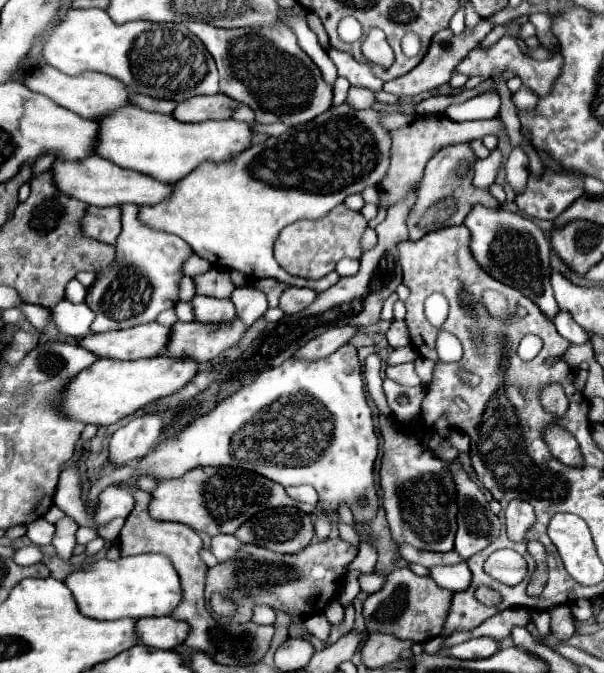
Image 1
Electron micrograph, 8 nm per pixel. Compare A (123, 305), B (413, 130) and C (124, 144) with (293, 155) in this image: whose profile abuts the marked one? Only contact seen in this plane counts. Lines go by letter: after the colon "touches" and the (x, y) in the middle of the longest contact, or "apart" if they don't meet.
A: touches (164, 231)
B: touches (389, 157)
C: touches (211, 161)

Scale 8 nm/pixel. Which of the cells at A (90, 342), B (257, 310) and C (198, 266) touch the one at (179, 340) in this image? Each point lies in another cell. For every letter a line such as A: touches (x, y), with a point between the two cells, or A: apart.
A: touches (167, 340)
B: touches (241, 321)
C: apart

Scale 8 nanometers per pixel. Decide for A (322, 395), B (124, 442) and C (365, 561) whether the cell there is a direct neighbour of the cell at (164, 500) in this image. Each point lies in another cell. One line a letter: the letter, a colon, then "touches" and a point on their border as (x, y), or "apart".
A: touches (226, 466)
B: apart
C: apart

